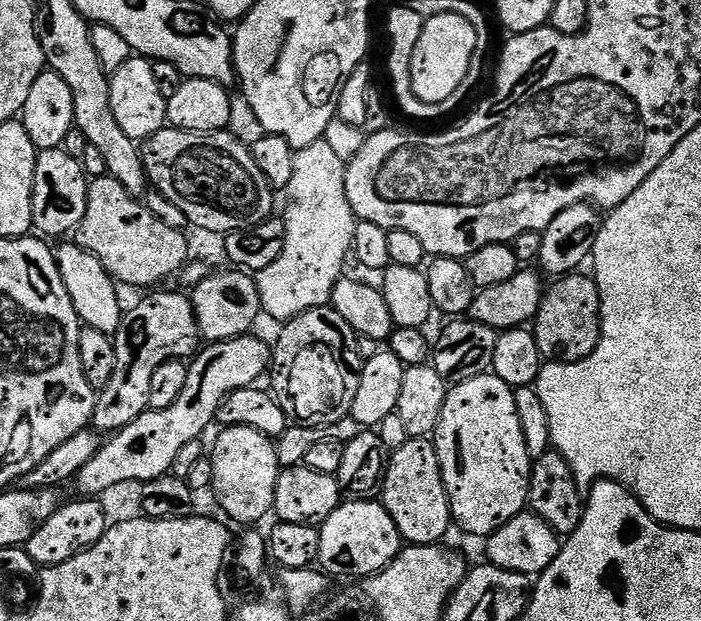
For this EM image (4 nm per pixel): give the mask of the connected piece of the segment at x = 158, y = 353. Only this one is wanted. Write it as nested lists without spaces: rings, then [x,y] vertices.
[[[164,290],[141,295],[144,297],[132,309],[129,307],[120,320],[114,337],[118,354],[114,378],[110,378],[110,386],[99,389],[92,415],[91,427],[101,434],[115,434],[149,411],[150,381],[158,366],[191,357],[201,347],[200,327],[191,299],[185,293],[183,296],[180,292],[160,291]]]

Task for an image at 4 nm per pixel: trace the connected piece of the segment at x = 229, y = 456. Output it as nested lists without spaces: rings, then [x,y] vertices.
[[[224,428],[221,433],[216,445],[210,448],[214,462],[211,491],[216,492],[216,500],[225,512],[223,515],[233,525],[256,526],[259,520],[270,516],[274,509],[274,490],[282,471],[276,457],[276,445],[258,430],[249,428]]]

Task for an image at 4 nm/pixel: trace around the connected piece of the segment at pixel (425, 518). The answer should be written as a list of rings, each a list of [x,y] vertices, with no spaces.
[[[410,438],[406,446],[395,449],[388,457],[388,469],[386,470],[386,482],[382,493],[384,509],[394,518],[394,526],[398,526],[401,541],[412,546],[436,546],[448,532],[448,527],[453,527],[454,521],[450,502],[446,494],[446,486],[442,478],[442,470],[438,462],[436,445],[428,438]]]

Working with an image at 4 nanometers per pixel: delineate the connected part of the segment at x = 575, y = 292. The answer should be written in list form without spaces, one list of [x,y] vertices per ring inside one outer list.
[[[591,275],[561,276],[547,289],[534,321],[538,350],[545,361],[573,364],[590,354],[600,341],[600,291]]]

